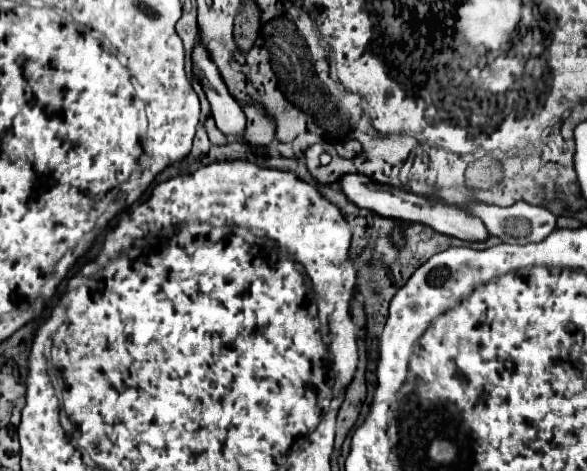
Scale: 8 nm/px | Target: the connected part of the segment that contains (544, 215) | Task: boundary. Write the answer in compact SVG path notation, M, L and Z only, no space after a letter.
M519 201L519 203L511 205L511 207L469 203L469 205L463 205L463 209L469 211L471 215L477 215L485 223L485 227L489 229L491 235L497 235L505 243L515 243L515 245L527 245L527 243L543 241L557 227L557 217L549 209L545 209L541 205L529 205L525 201Z

